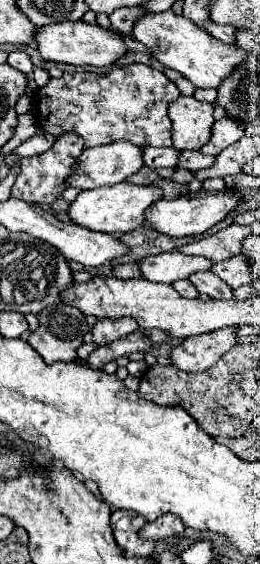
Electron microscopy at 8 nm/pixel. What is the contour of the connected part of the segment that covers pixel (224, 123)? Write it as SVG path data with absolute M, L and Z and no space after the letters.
M221 117L219 121L215 121L213 135L211 135L209 143L201 147L201 153L219 155L225 147L239 141L241 135L243 135L243 127L239 125L239 121L231 121L231 117Z

